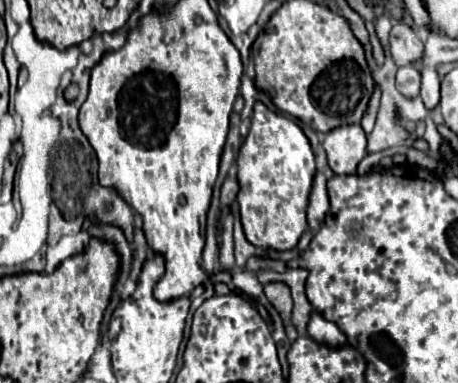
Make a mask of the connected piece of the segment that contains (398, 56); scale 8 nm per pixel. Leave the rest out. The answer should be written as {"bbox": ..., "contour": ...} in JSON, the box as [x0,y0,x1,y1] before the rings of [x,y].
{"bbox":[389,23,423,65],"contour":[[[393,23],[389,33],[391,57],[397,65],[415,63],[421,57],[423,41],[415,35],[415,31],[405,23]]]}

